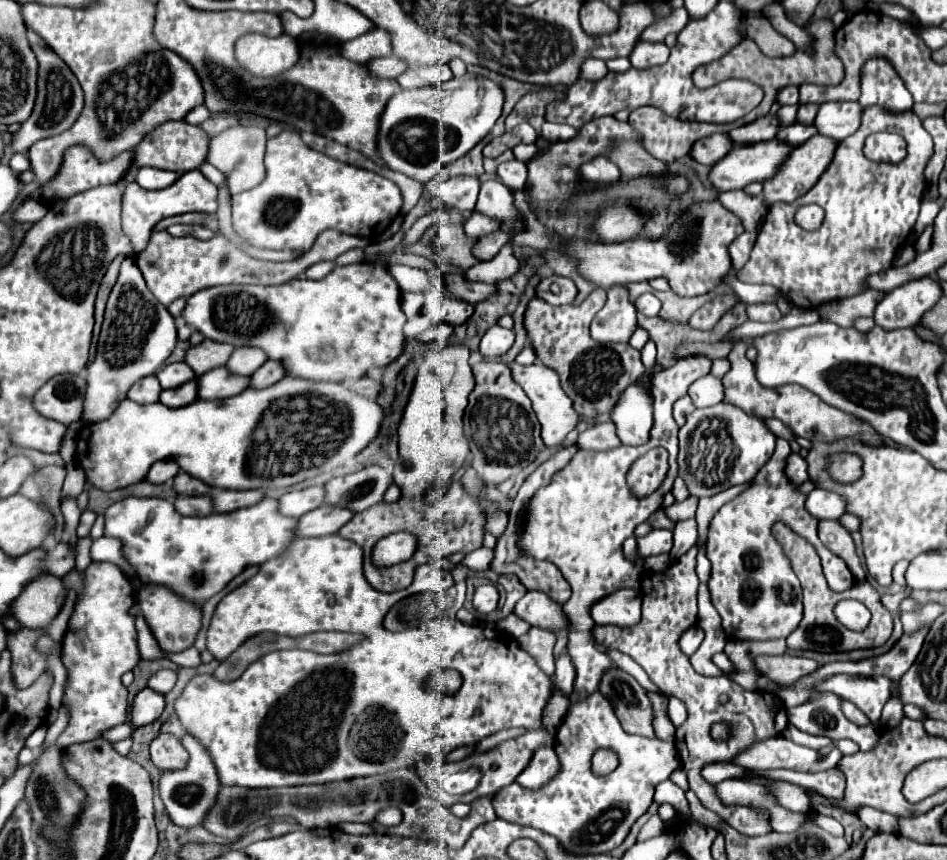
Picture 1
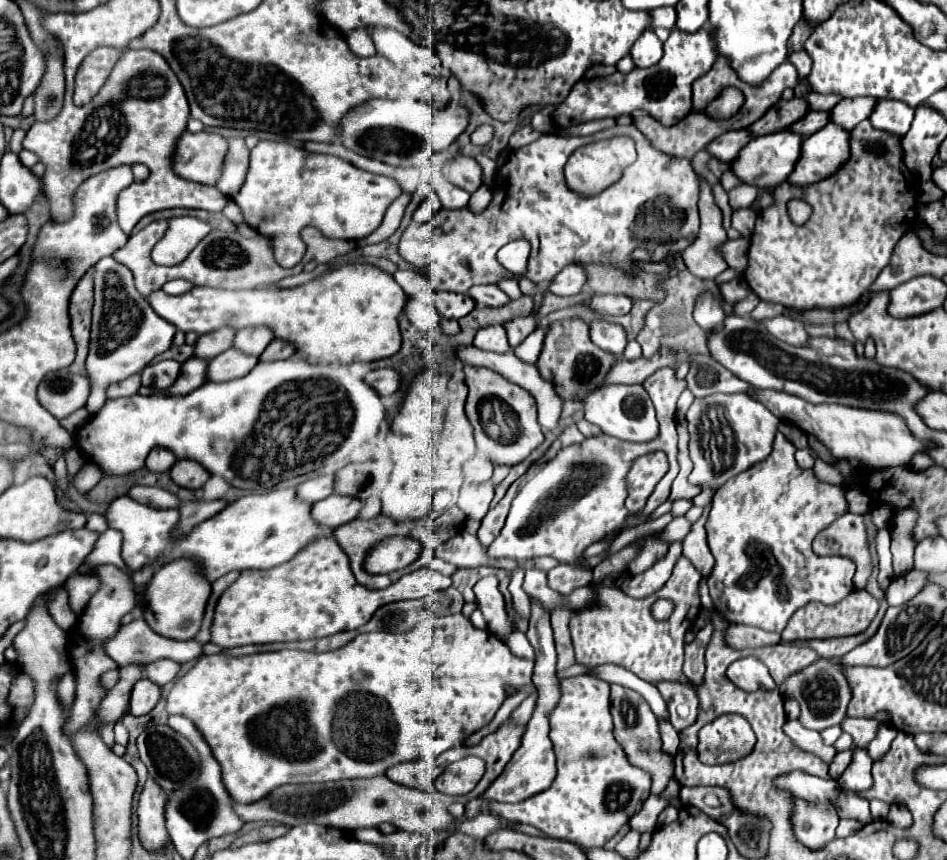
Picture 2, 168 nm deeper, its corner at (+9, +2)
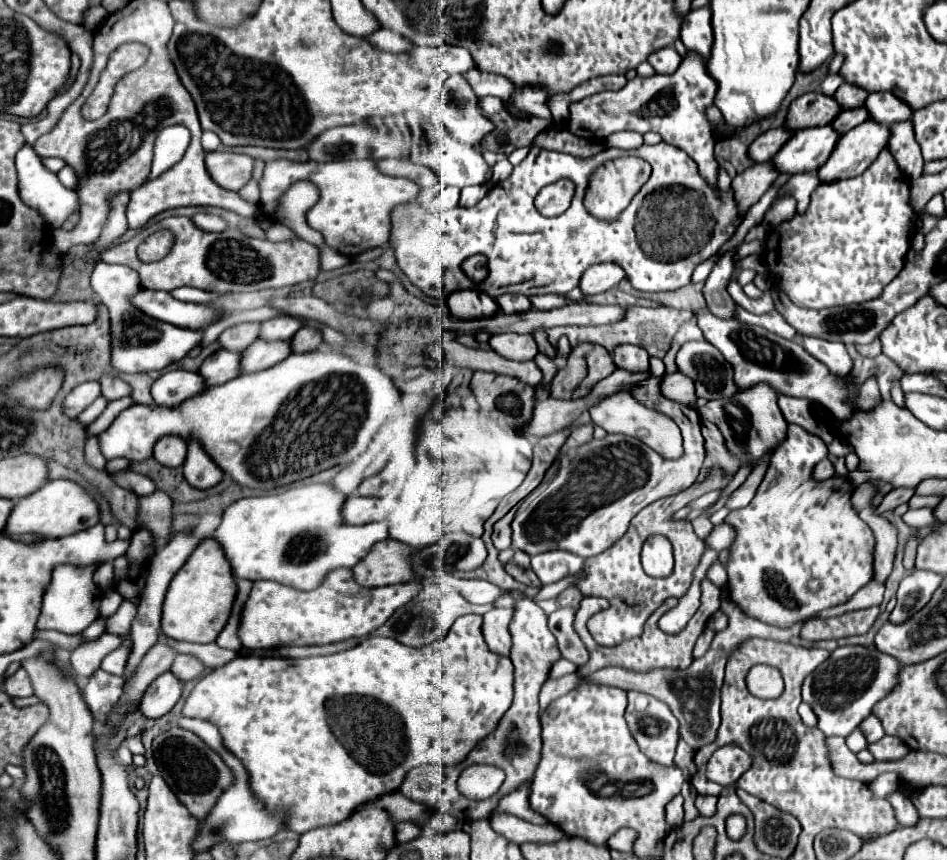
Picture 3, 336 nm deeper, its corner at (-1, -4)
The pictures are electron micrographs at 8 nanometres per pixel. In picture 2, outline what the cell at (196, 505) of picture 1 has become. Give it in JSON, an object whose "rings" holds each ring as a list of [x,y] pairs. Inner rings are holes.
{"rings":[[[133,485],[129,491],[129,497],[133,497],[135,501],[141,501],[149,507],[157,507],[157,509],[165,509],[165,507],[179,507],[181,501],[165,491],[165,489],[159,489],[159,487],[147,487],[147,485]]]}

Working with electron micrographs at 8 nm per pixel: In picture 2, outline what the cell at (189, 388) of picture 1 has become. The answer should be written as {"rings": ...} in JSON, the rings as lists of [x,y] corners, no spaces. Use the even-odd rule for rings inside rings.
{"rings":[[[191,357],[189,361],[183,363],[181,375],[179,375],[179,379],[175,381],[173,387],[169,387],[167,391],[155,391],[153,388],[141,386],[138,394],[151,395],[151,393],[159,393],[159,395],[185,395],[185,393],[191,393],[193,389],[201,387],[207,381],[207,365],[209,365],[209,359]]]}

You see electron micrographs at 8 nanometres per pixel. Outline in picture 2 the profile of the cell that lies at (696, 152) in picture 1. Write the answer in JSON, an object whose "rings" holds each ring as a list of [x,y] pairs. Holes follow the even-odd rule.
{"rings":[[[741,129],[741,131],[729,131],[729,133],[723,133],[721,137],[717,137],[717,141],[711,141],[707,145],[707,151],[717,157],[719,161],[725,161],[725,163],[731,163],[737,153],[749,143],[751,139],[751,131],[749,129]]]}

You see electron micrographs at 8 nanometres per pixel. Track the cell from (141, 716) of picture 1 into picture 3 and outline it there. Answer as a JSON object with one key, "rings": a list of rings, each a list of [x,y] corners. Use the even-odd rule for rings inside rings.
{"rings":[[[163,673],[159,675],[145,691],[141,705],[139,705],[139,713],[145,715],[147,719],[159,719],[163,715],[167,715],[173,705],[179,701],[181,697],[181,681],[175,679],[173,673]]]}

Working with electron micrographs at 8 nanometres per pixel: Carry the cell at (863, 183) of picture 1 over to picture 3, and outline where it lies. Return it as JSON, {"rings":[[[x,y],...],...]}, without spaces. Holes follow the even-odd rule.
{"rings":[[[885,147],[865,173],[853,179],[821,183],[811,193],[811,203],[803,215],[795,213],[791,219],[779,223],[779,227],[773,227],[765,243],[765,265],[775,283],[779,283],[779,289],[797,307],[827,309],[865,303],[879,297],[883,287],[899,275],[911,247],[911,235],[917,229],[917,213],[909,205],[909,181],[901,179],[903,173],[891,151]]]}

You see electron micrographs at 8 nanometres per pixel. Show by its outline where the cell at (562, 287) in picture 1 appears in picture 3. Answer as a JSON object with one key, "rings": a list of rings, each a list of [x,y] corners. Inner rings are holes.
{"rings":[[[615,263],[593,265],[583,273],[583,277],[579,281],[579,289],[583,291],[585,297],[597,295],[597,293],[603,293],[603,291],[615,287],[623,277],[625,277],[623,269]]]}

